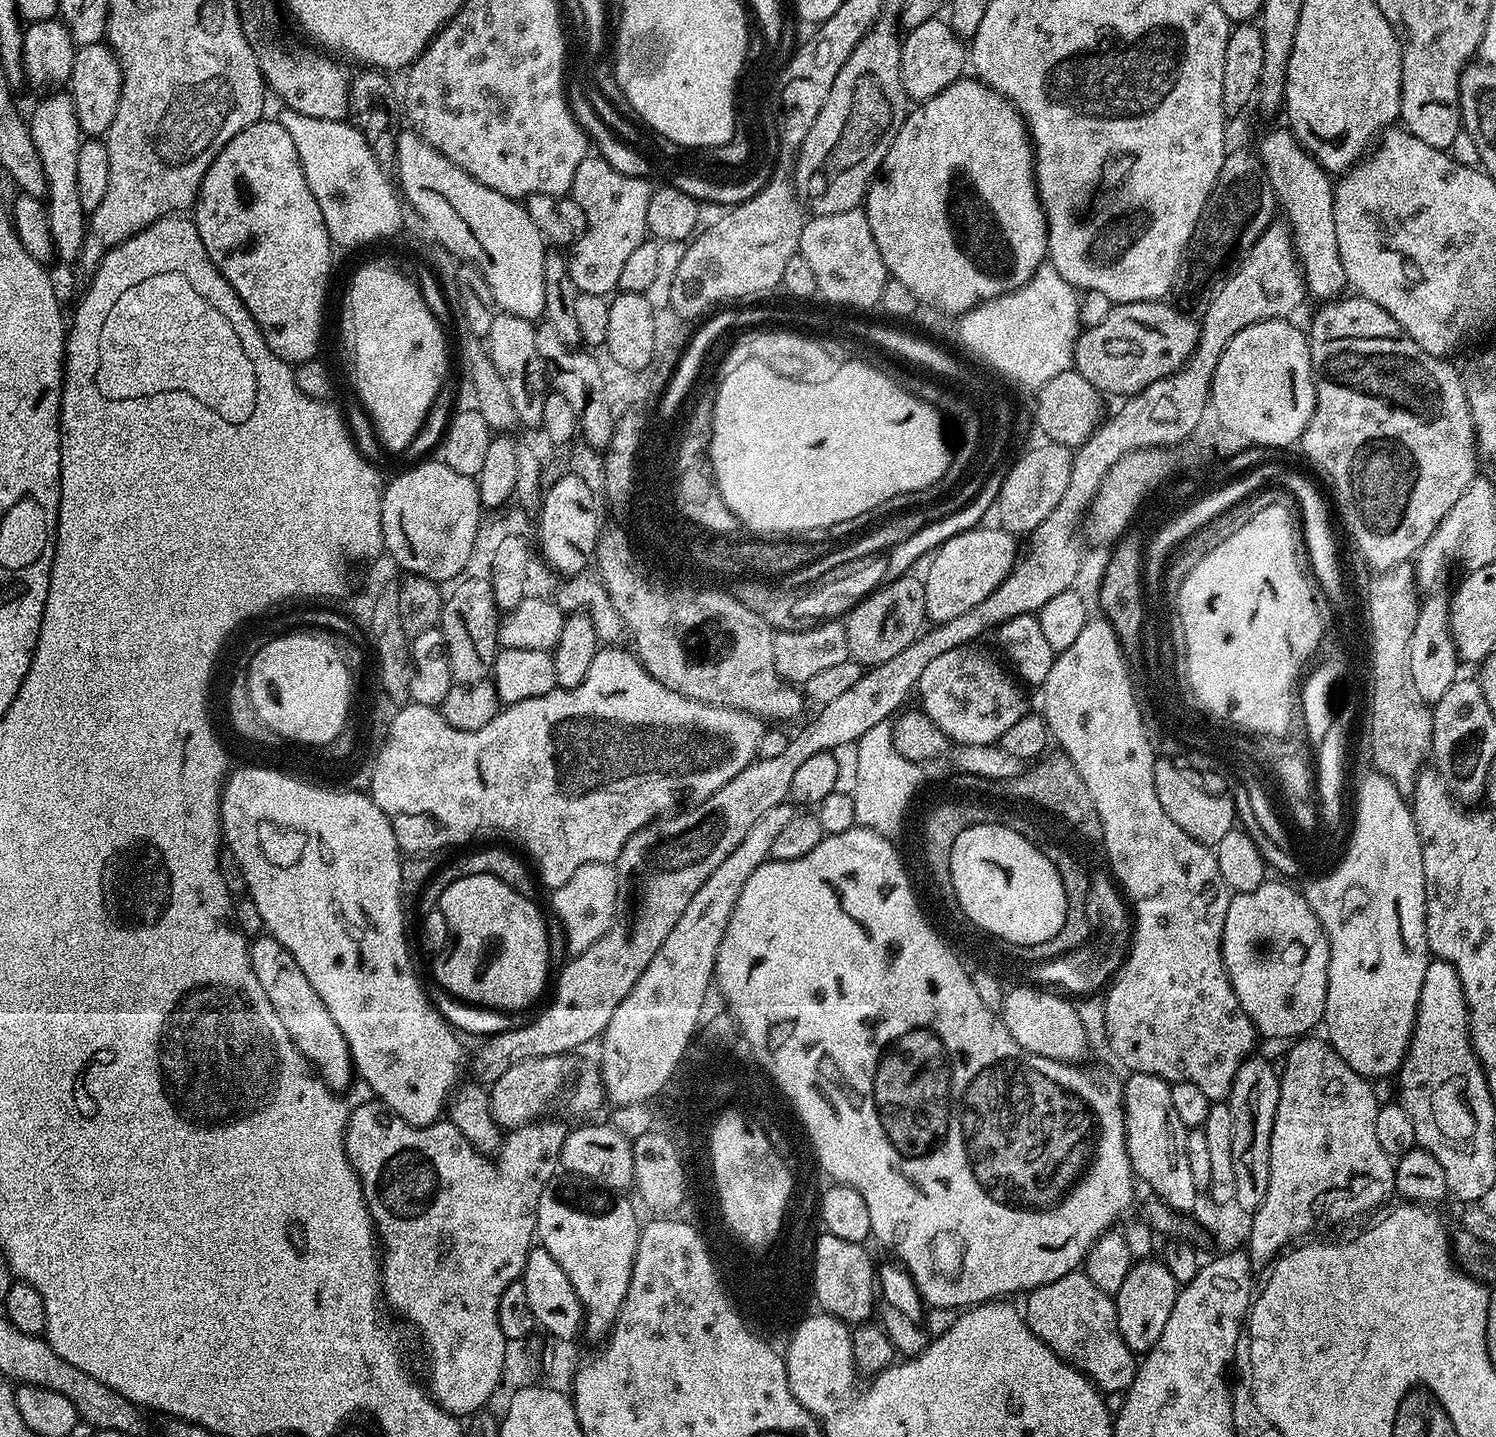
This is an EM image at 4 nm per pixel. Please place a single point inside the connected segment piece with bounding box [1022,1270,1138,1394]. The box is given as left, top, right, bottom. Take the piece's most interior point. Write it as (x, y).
(1079, 1322)

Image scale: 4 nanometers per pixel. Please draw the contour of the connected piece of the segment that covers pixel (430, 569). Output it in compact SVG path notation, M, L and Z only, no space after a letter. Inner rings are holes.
M435 462L435 464L420 464L392 481L387 481L380 498L380 517L382 518L382 534L384 548L402 567L404 572L413 576L424 576L428 580L443 582L455 581L465 571L475 548L475 535L482 523L482 505L473 477L460 474L450 466Z

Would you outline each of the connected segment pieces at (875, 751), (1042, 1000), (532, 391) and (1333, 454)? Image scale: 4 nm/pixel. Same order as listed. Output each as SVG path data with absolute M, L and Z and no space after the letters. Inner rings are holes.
M885 722L866 730L854 751L860 763L856 768L856 788L851 789L856 823L861 828L873 828L884 835L888 829L895 828L909 793L917 789L924 775L917 769L916 762L908 761L898 754L892 741L891 723Z
M1013 986L1004 993L1002 1019L1006 1030L1027 1052L1045 1056L1051 1060L1076 1062L1088 1048L1088 1032L1084 1020L1076 1008L1063 995L1051 996L1043 987L1020 988Z
M497 311L494 323L490 325L490 334L486 337L489 358L506 384L517 421L533 430L540 427L542 409L550 391L548 372L544 368L544 360L538 354L536 329L537 325L531 320L518 318L518 314Z
M1351 295L1321 303L1316 317L1312 320L1312 325L1307 325L1306 335L1310 346L1312 377L1316 383L1316 409L1298 444L1299 447L1304 447L1305 458L1328 479L1329 486L1336 488L1336 508L1340 511L1340 520L1344 523L1345 530L1352 535L1352 540L1356 543L1361 558L1370 567L1376 568L1372 570L1382 573L1387 568L1411 561L1415 557L1420 547L1434 534L1442 518L1450 514L1450 506L1454 506L1454 502L1462 498L1462 490L1466 490L1466 486L1470 486L1472 479L1477 476L1476 431L1472 425L1472 415L1466 398L1462 372L1451 364L1453 361L1426 354L1426 350L1422 350L1422 346L1418 346L1418 342L1414 342L1410 334L1406 334L1406 330L1402 330L1402 326L1398 326L1398 322L1394 322L1394 318L1386 314L1386 310L1382 310L1382 306L1370 302L1365 296Z

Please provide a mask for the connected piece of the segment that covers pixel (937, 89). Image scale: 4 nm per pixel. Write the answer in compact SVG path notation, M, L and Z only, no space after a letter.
M935 18L923 22L920 26L907 29L900 49L902 50L900 59L902 86L906 90L909 101L923 102L934 98L934 94L942 94L946 86L950 86L965 75L966 44L957 36L947 19Z

